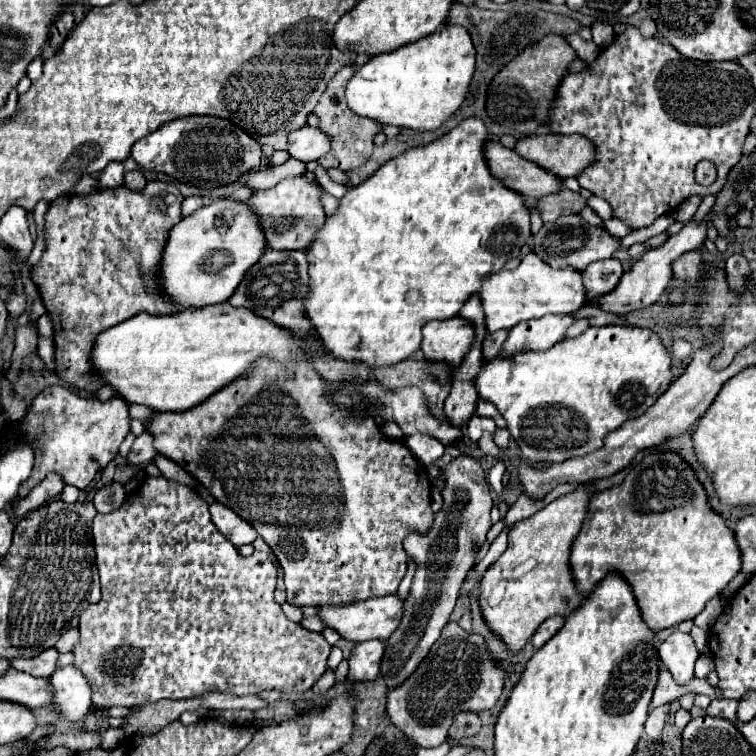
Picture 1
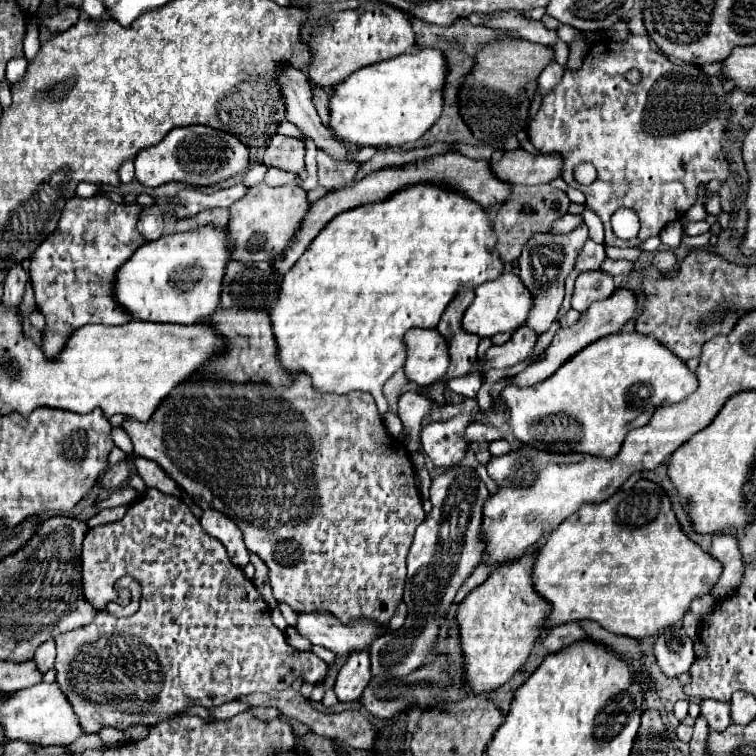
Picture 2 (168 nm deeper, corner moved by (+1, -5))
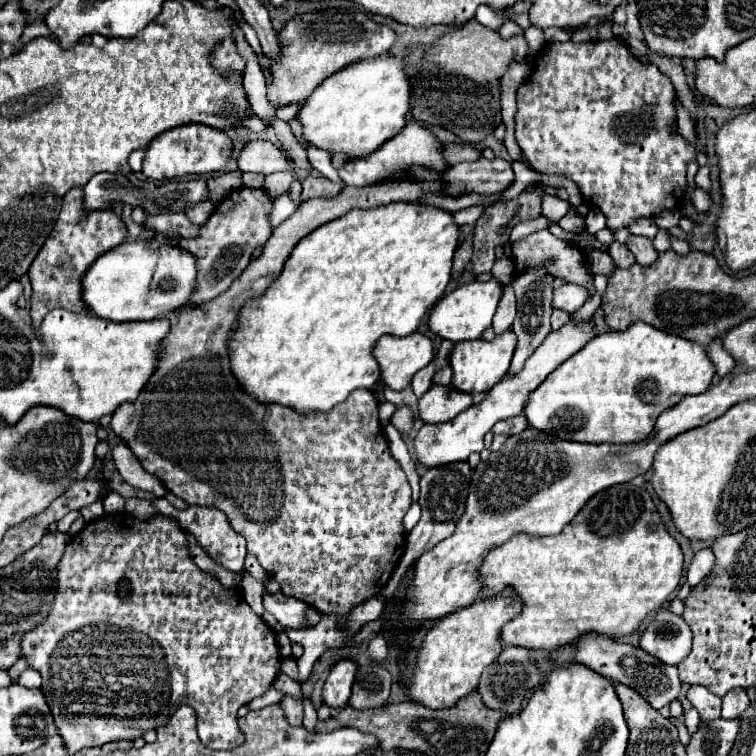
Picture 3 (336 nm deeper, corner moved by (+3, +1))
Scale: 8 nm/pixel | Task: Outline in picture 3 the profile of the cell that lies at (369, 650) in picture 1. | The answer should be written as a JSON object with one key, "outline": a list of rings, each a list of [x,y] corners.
{"outline":[[[338,661],[330,669],[330,675],[324,681],[322,703],[326,703],[332,709],[344,707],[348,697],[350,697],[354,675],[356,675],[356,663],[354,661]]]}

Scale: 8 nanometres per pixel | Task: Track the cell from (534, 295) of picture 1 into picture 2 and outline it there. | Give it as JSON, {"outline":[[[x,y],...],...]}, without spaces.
{"outline":[[[504,273],[496,281],[488,281],[476,289],[476,299],[474,303],[466,309],[462,327],[470,333],[476,333],[480,337],[492,337],[496,333],[506,333],[506,331],[516,331],[522,327],[528,319],[528,313],[532,311],[534,297],[524,289],[524,283],[516,273]]]}

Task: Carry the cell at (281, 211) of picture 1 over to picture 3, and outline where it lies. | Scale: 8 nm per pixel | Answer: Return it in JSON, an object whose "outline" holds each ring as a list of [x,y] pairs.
{"outline":[[[238,189],[216,205],[210,219],[200,227],[198,237],[180,241],[178,247],[198,257],[198,283],[194,285],[194,295],[186,305],[196,307],[208,303],[208,299],[218,297],[248,267],[254,249],[258,245],[264,245],[272,235],[270,229],[272,203],[274,199],[264,189]]]}

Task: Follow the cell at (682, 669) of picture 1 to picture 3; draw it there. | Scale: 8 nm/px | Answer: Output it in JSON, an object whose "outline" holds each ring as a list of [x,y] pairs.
{"outline":[[[668,609],[658,611],[640,635],[640,647],[662,663],[678,665],[692,647],[692,631],[680,615]]]}

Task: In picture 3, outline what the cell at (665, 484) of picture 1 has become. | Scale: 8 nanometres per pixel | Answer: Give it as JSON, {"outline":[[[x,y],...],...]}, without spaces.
{"outline":[[[622,483],[594,495],[558,535],[514,535],[510,543],[490,551],[478,567],[482,583],[480,599],[496,597],[506,587],[512,587],[524,603],[522,613],[502,627],[500,641],[504,645],[554,651],[564,645],[574,645],[586,633],[614,639],[634,633],[642,619],[672,595],[682,577],[682,549],[660,521],[660,513],[654,509],[650,493],[632,483]]]}

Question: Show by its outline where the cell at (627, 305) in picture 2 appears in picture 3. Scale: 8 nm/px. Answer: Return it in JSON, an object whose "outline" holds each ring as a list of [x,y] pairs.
{"outline":[[[568,321],[560,331],[552,331],[546,341],[538,347],[538,351],[526,361],[524,369],[514,375],[514,377],[504,377],[498,387],[490,389],[486,393],[486,399],[478,405],[472,405],[468,409],[464,409],[456,419],[452,419],[450,423],[442,423],[442,425],[424,425],[416,439],[414,439],[414,457],[418,463],[426,465],[426,467],[442,467],[448,463],[456,463],[456,461],[466,461],[470,453],[480,453],[484,449],[484,437],[486,433],[494,427],[496,421],[500,419],[510,419],[518,413],[524,411],[526,399],[528,395],[558,367],[562,365],[568,357],[572,357],[576,351],[580,351],[580,347],[584,347],[590,339],[594,337],[594,329],[592,329],[592,321],[586,321],[582,325],[574,325],[572,321]]]}

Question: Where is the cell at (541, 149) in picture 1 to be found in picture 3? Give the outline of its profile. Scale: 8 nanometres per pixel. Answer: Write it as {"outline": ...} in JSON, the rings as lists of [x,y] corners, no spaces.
{"outline":[[[480,159],[472,163],[456,163],[442,181],[446,183],[446,197],[462,197],[468,193],[500,193],[514,181],[514,171],[504,159]]]}

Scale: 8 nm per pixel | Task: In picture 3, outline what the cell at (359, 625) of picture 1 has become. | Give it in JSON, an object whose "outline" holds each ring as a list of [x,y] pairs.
{"outline":[[[262,591],[262,603],[264,603],[264,609],[268,613],[272,613],[282,625],[286,627],[306,627],[306,609],[310,605],[294,599],[294,597],[286,597],[282,595],[280,591],[276,593],[268,593],[268,591]]]}

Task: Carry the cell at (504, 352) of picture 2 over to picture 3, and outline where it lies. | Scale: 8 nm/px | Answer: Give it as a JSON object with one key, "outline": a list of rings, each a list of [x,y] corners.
{"outline":[[[506,331],[502,335],[496,335],[492,341],[476,339],[476,341],[462,341],[454,345],[454,351],[450,355],[450,367],[452,367],[452,381],[450,387],[462,393],[486,393],[490,391],[508,371],[510,359],[514,355],[516,339],[512,331]]]}

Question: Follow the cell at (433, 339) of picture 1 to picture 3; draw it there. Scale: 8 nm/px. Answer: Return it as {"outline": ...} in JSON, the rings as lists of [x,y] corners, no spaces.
{"outline":[[[412,333],[406,337],[392,337],[384,335],[376,345],[374,345],[374,357],[378,359],[378,369],[380,369],[380,381],[386,383],[386,387],[394,391],[402,391],[410,385],[412,377],[416,371],[426,367],[432,361],[432,341],[426,335]]]}

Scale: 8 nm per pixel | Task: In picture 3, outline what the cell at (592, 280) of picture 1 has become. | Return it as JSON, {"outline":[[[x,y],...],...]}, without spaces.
{"outline":[[[568,283],[568,285],[562,285],[554,291],[552,307],[574,313],[578,307],[584,305],[586,299],[588,299],[588,291],[584,287],[576,287],[576,285]]]}

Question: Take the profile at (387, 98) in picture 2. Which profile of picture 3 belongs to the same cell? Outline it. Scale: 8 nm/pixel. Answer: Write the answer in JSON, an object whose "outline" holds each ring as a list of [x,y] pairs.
{"outline":[[[378,55],[324,79],[304,101],[296,119],[302,125],[302,137],[308,145],[324,149],[330,155],[344,153],[346,159],[360,159],[374,153],[406,125],[408,103],[410,85],[404,63],[390,55]]]}

